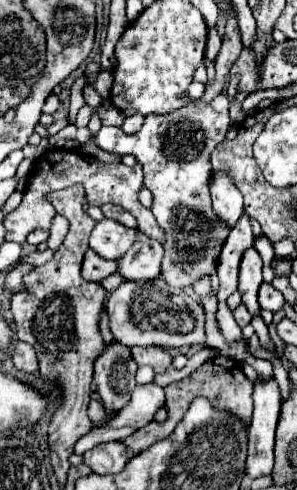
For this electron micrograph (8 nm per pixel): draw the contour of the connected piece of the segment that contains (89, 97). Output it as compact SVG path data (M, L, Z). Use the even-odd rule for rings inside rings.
M95 74L92 77L87 78L83 87L83 95L85 102L87 105L93 108L98 107L103 100L92 86L93 82L97 78L97 75L98 74Z

